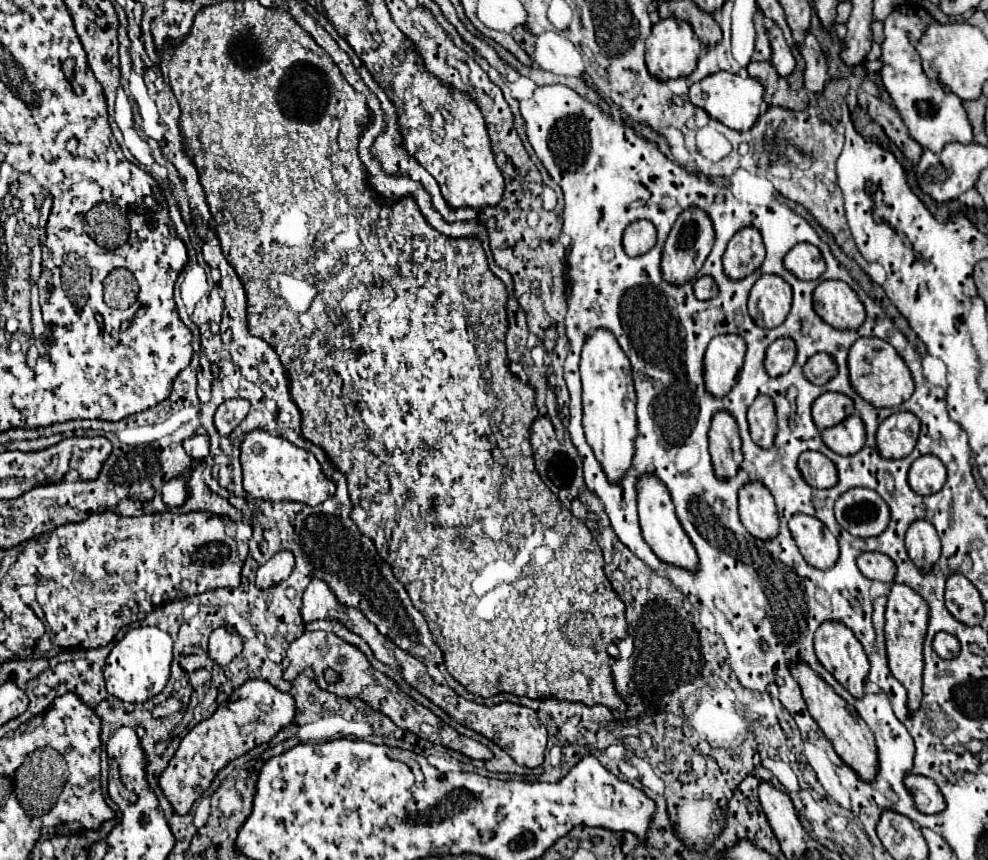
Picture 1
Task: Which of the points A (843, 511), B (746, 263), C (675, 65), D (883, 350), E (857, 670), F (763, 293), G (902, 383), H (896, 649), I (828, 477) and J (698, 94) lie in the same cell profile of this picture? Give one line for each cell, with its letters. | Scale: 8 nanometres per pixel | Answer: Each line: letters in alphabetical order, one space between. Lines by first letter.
A
B
C
D G
E
F
H
I
J

